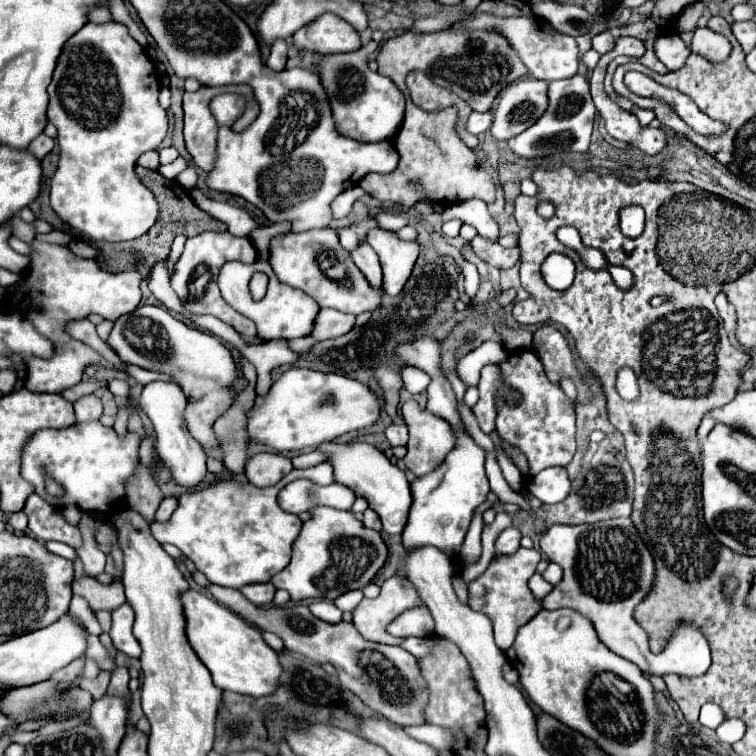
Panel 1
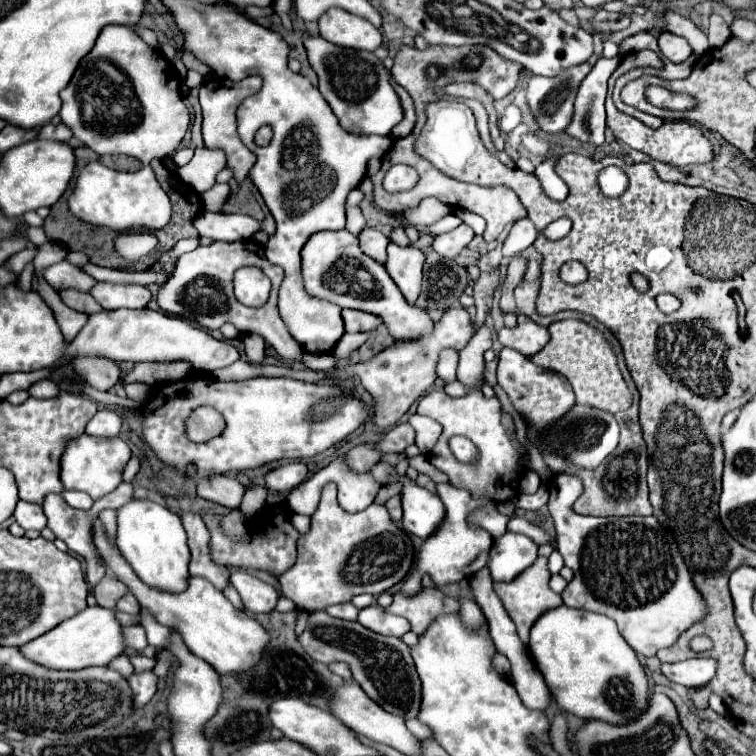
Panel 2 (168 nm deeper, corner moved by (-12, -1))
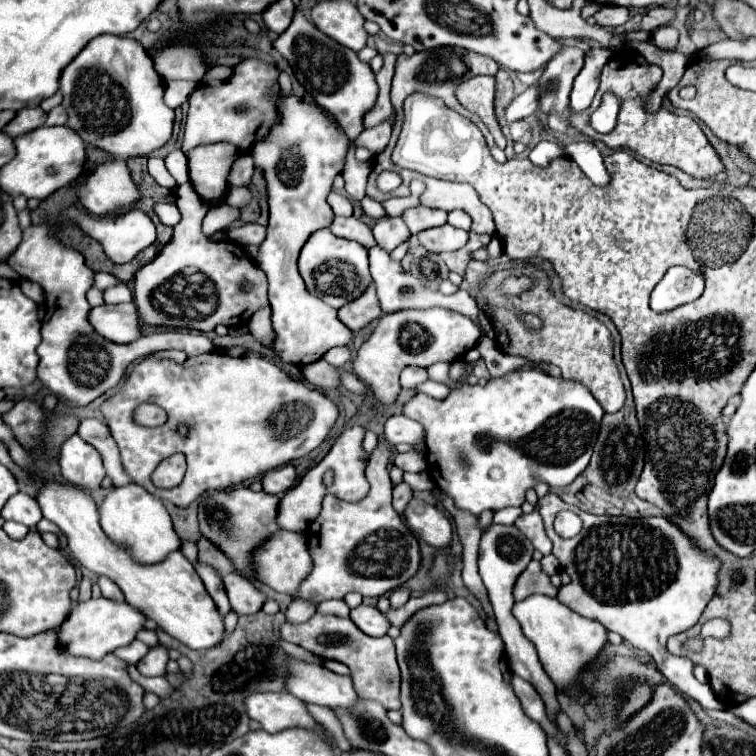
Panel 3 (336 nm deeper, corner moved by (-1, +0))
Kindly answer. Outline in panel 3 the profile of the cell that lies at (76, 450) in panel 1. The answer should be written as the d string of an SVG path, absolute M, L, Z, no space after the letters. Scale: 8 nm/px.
M77 434L69 436L59 454L59 472L65 484L77 486L81 490L101 490L105 478L105 466L101 464L101 454L85 444Z

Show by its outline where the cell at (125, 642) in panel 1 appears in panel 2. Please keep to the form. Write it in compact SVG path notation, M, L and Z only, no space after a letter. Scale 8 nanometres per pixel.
M126 593L118 603L116 603L116 609L118 611L124 611L124 613L140 613L140 605L136 601L136 597L132 593Z

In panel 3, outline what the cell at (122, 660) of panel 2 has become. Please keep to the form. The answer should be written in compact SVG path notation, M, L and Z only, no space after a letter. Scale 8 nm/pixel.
M128 665L127 672L130 677L140 684L145 691L155 693L160 698L165 698L173 692L173 687L169 684L164 676L144 677L139 674L135 665Z

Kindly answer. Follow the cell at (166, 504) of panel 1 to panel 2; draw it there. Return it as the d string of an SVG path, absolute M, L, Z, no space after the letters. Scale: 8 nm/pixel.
M182 513L182 525L188 533L188 547L190 547L190 573L206 577L212 581L220 591L230 583L228 581L228 567L214 563L210 555L210 533L200 515Z

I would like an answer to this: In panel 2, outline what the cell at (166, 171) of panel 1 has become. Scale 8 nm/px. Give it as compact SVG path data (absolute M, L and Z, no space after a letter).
M198 147L188 165L178 169L184 183L192 185L198 193L204 193L216 185L216 175L226 167L226 155L222 149Z

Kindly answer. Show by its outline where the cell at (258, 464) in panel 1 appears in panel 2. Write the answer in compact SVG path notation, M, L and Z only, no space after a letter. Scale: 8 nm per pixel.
M290 461L282 467L272 469L266 475L266 487L276 493L288 493L294 487L298 487L306 479L306 475L308 475L308 469L302 461Z

